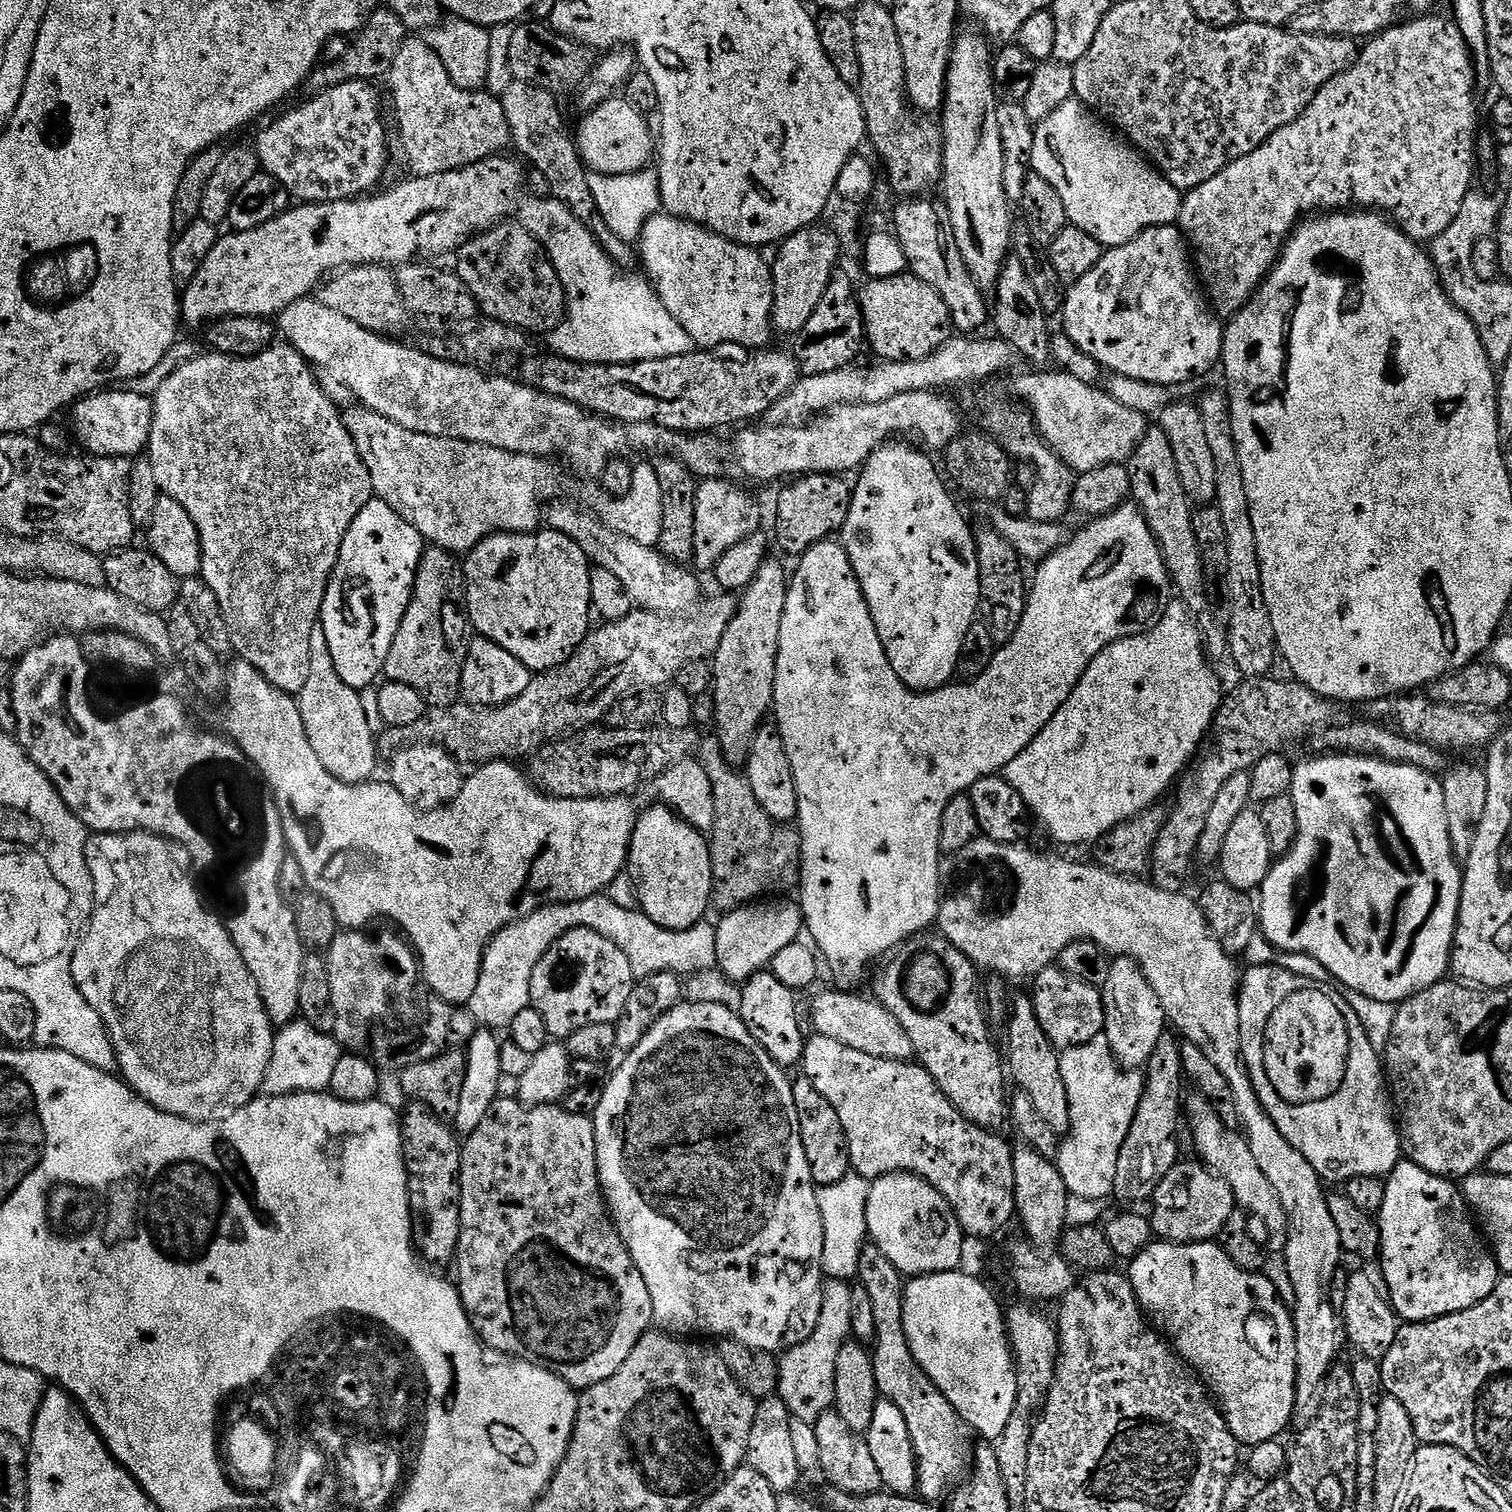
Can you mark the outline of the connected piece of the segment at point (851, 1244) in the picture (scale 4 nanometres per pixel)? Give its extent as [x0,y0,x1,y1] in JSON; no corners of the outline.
[819,1174,872,1281]

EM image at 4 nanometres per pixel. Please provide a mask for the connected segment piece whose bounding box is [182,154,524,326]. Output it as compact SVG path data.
M504 154L489 156L487 160L479 160L477 164L471 164L465 168L460 168L456 172L443 172L442 174L434 174L433 176L413 175L411 177L412 180L404 180L401 184L394 185L389 192L377 191L375 194L368 194L363 198L331 200L325 204L304 202L299 206L289 207L287 212L283 212L280 216L275 216L270 222L266 222L254 230L246 230L245 232L233 231L231 234L228 234L232 236L221 235L219 239L217 239L214 250L210 250L210 254L206 254L206 258L202 262L200 269L194 274L194 278L187 281L185 288L188 289L186 289L185 292L183 289L183 323L185 325L201 324L201 326L204 326L211 321L221 320L224 316L263 316L265 318L272 318L283 312L286 306L311 297L313 293L317 291L321 281L325 279L326 274L335 273L337 270L343 269L345 265L379 264L381 266L401 266L415 261L417 257L426 258L422 256L440 256L443 252L450 251L451 248L452 251L459 249L460 245L473 234L485 231L501 223L505 218L511 217L508 215L510 215L512 211L512 215L517 211L518 201L521 199L520 191L524 188L524 176L520 173L519 166L516 165L514 161L507 160L506 157L507 155Z

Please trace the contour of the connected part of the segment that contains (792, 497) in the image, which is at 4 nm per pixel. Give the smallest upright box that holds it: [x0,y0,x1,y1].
[774,473,852,557]

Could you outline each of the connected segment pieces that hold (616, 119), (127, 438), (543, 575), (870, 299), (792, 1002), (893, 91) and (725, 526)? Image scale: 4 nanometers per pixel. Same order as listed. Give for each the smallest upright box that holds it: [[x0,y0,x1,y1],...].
[[578,98,654,176],[75,390,152,458],[462,530,594,673],[859,274,954,361],[741,970,806,1068],[852,3,944,198],[694,478,761,570]]

